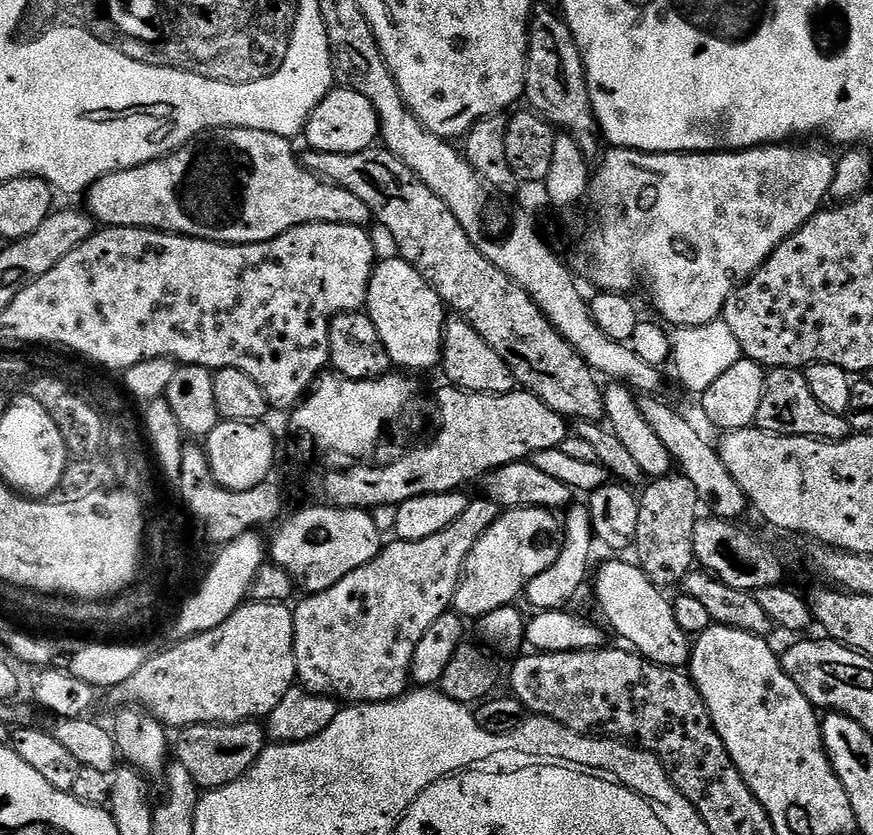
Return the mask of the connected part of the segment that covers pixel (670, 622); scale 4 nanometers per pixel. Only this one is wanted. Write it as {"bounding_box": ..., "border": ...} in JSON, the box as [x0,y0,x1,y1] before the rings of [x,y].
{"bounding_box":[594,558,692,669],"border":[[[620,558],[612,559],[616,560],[594,572],[596,600],[609,626],[625,640],[621,640],[625,645],[631,646],[645,660],[653,660],[663,668],[683,669],[692,655],[692,644],[688,633],[674,622],[672,600],[664,597],[667,595],[651,584],[635,563],[623,564]]]}

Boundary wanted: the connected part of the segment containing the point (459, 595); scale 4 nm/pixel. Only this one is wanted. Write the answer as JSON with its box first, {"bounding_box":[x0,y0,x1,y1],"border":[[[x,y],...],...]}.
{"bounding_box":[452,508,561,618],"border":[[[510,508],[501,511],[500,516],[478,538],[474,550],[464,560],[464,575],[456,587],[452,608],[461,618],[479,618],[490,614],[490,610],[506,608],[517,603],[528,583],[542,570],[550,570],[560,553],[559,547],[540,548],[540,543],[551,532],[559,533],[561,521],[557,513],[547,508]]]}

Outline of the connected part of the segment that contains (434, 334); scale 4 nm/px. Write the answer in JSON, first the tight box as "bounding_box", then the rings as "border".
{"bounding_box":[366,258,446,373],"border":[[[399,258],[379,261],[372,269],[366,311],[378,330],[378,338],[382,338],[386,354],[390,354],[397,369],[409,373],[428,372],[441,363],[446,305],[414,266]]]}

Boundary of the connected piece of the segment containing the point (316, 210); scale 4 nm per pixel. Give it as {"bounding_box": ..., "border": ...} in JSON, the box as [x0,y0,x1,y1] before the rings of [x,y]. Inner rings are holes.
{"bounding_box":[86,128,373,244],"border":[[[214,128],[184,144],[178,150],[159,156],[157,160],[146,162],[142,166],[134,166],[130,170],[118,170],[98,178],[86,193],[88,205],[86,211],[97,225],[109,228],[155,228],[158,232],[175,232],[178,236],[193,236],[199,240],[213,240],[219,244],[257,244],[278,238],[290,229],[303,224],[349,224],[350,226],[368,226],[373,223],[372,211],[362,202],[362,198],[350,194],[350,190],[342,190],[336,185],[320,179],[315,172],[308,171],[303,163],[292,153],[293,141],[287,136],[270,134],[262,130],[249,128]]]}

